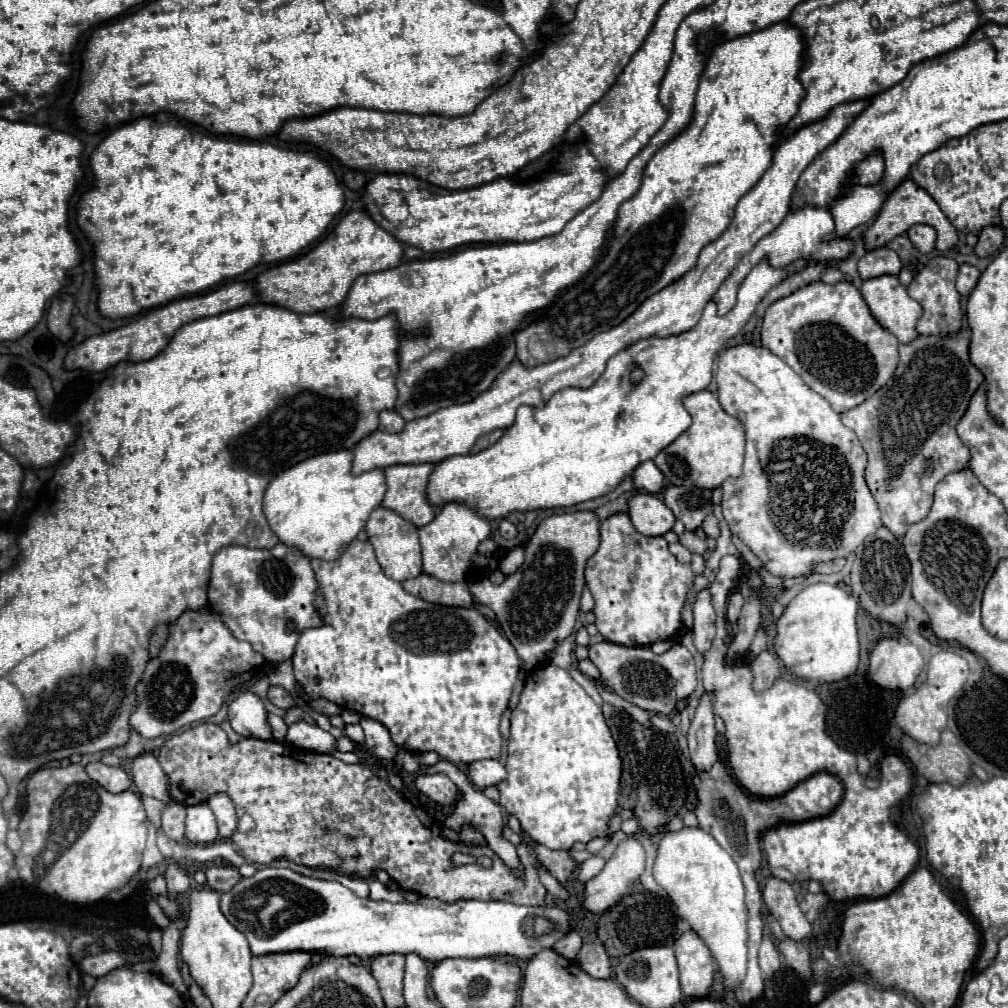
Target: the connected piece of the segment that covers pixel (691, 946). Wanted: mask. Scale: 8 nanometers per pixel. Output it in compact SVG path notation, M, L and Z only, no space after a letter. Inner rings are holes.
M686 931L674 943L674 953L680 971L680 987L686 997L704 997L714 981L714 959L704 941Z

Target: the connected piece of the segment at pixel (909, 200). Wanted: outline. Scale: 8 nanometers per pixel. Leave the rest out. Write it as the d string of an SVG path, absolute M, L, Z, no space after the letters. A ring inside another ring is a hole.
M904 179L896 189L894 193L888 197L888 201L882 205L882 211L878 215L878 219L864 231L862 239L864 239L864 245L868 251L872 249L878 249L878 247L884 247L890 239L894 239L896 235L908 231L912 225L916 223L926 223L926 225L932 225L936 231L938 231L938 249L940 251L946 251L950 247L956 245L958 241L958 235L956 235L956 229L952 227L952 223L948 221L948 217L940 211L940 207L936 205L936 201L922 189L918 187L912 179Z

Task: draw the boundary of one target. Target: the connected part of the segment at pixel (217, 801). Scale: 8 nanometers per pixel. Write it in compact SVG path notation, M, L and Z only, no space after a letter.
M216 793L214 797L208 799L210 809L216 815L216 823L218 823L218 839L228 839L236 825L238 825L238 817L236 817L236 809L234 803L230 801L228 795L224 793Z

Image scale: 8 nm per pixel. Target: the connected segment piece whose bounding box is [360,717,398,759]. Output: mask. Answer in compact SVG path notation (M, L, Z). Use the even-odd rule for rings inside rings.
M362 717L360 725L362 725L364 735L366 735L366 747L374 755L378 755L380 759L394 759L396 757L398 747L392 743L390 733L382 723L378 723L374 719L368 719L368 717Z

